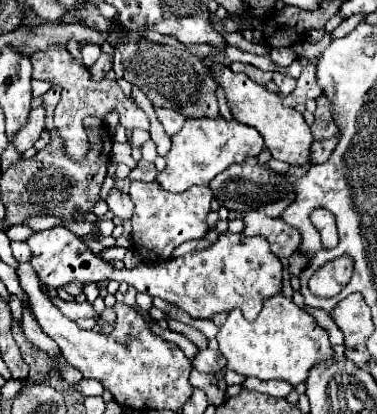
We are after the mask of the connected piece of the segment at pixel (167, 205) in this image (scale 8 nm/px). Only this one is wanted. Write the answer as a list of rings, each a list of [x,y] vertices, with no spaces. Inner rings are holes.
[[[131,181],[129,195],[135,203],[135,213],[131,219],[131,241],[135,251],[143,257],[143,261],[165,261],[177,245],[189,239],[201,239],[209,231],[209,225],[205,223],[209,203],[213,199],[209,187],[195,185],[183,193],[167,193],[157,181]]]

